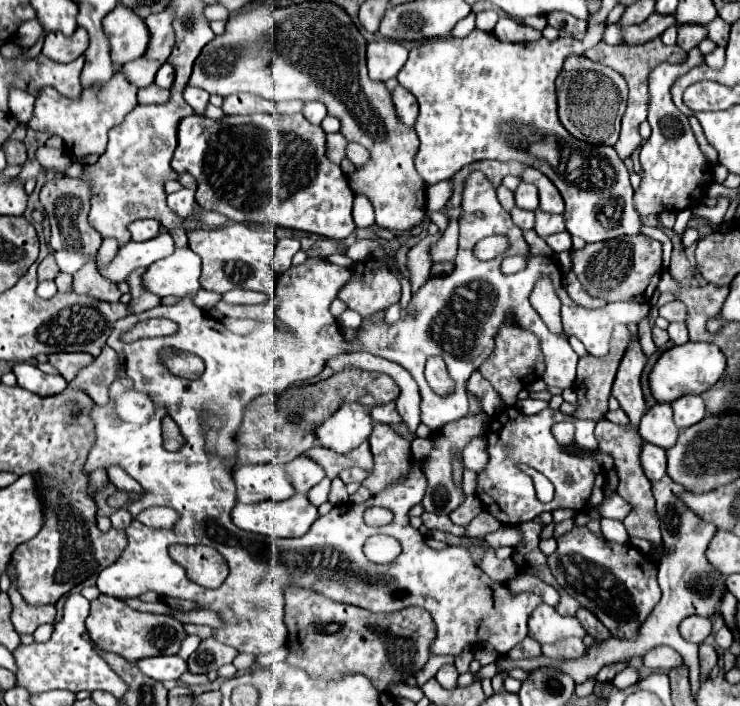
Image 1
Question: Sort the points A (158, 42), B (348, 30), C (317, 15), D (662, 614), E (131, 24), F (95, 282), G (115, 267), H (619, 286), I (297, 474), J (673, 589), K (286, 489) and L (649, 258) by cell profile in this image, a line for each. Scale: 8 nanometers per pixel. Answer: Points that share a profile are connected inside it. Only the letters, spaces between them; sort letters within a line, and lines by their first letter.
A
B C
D J
E
F
G
H L
I
K

